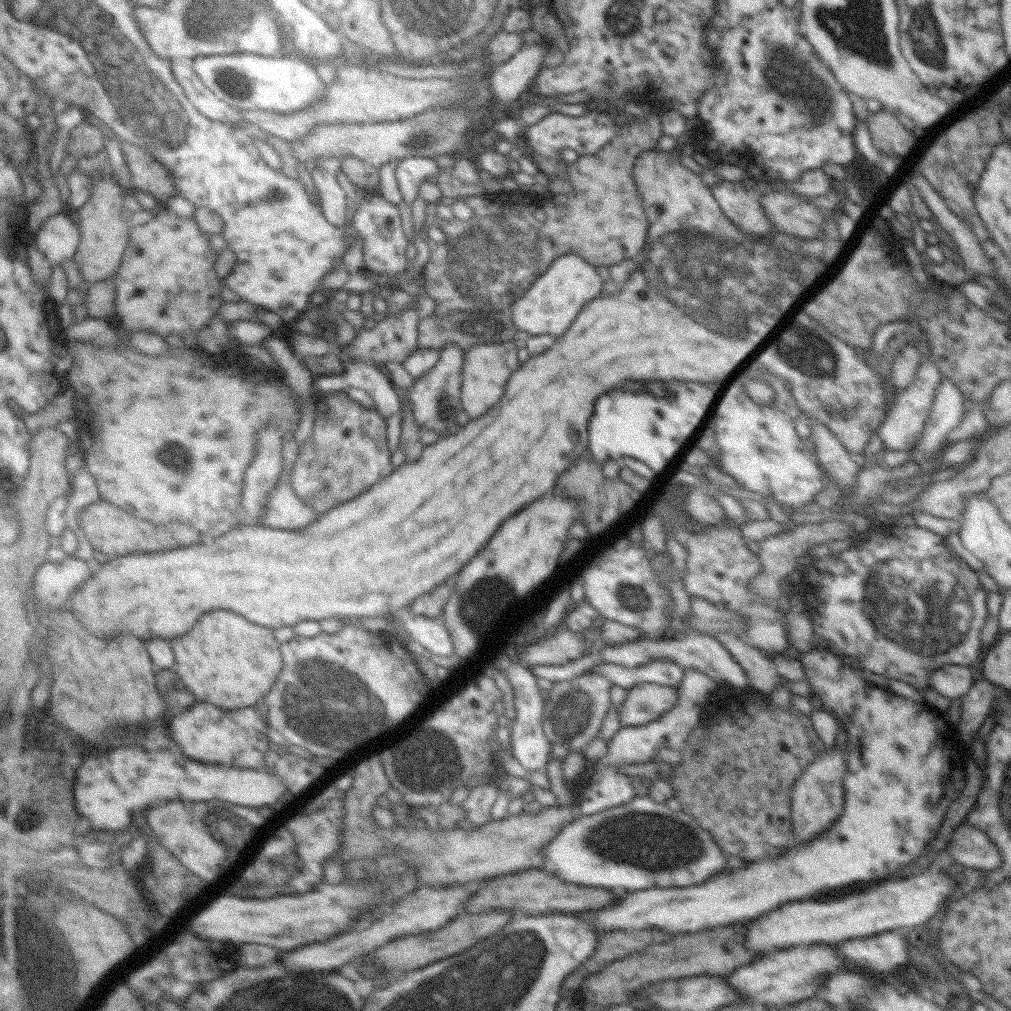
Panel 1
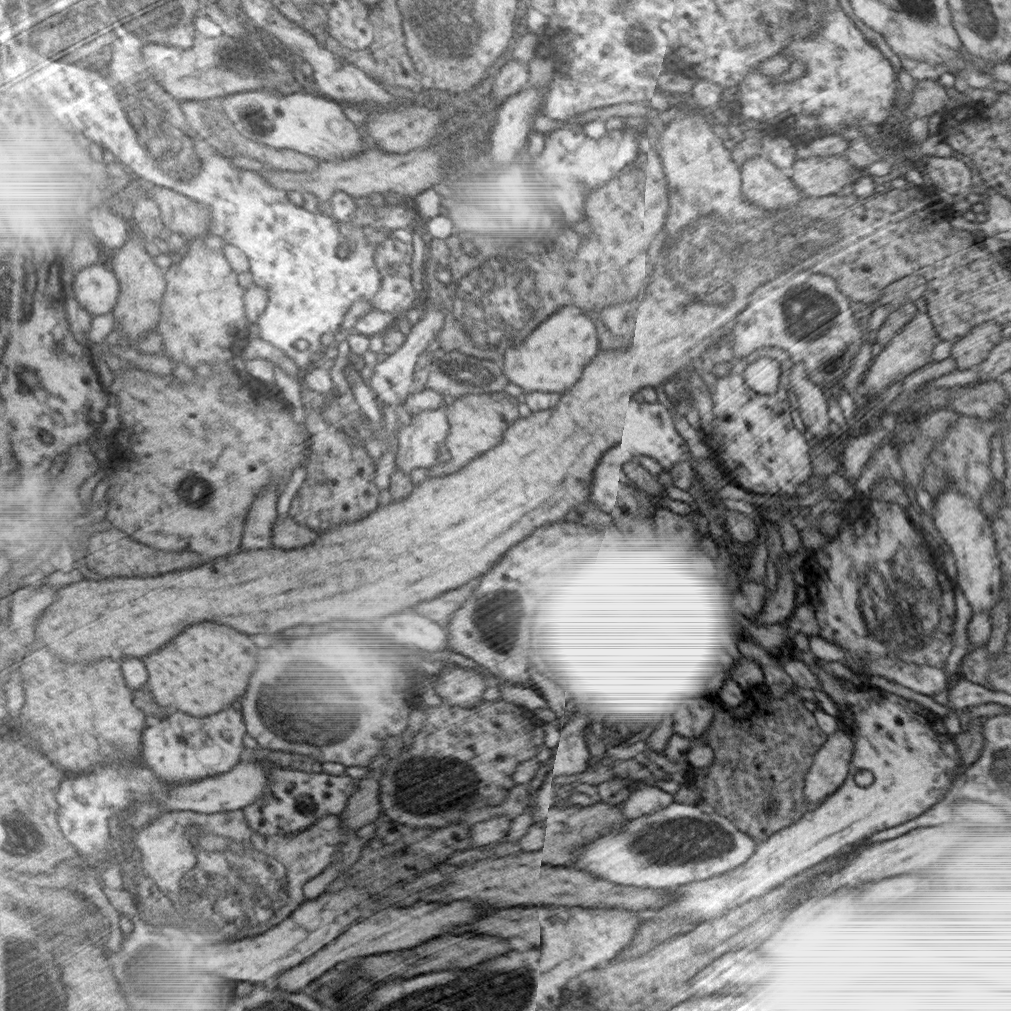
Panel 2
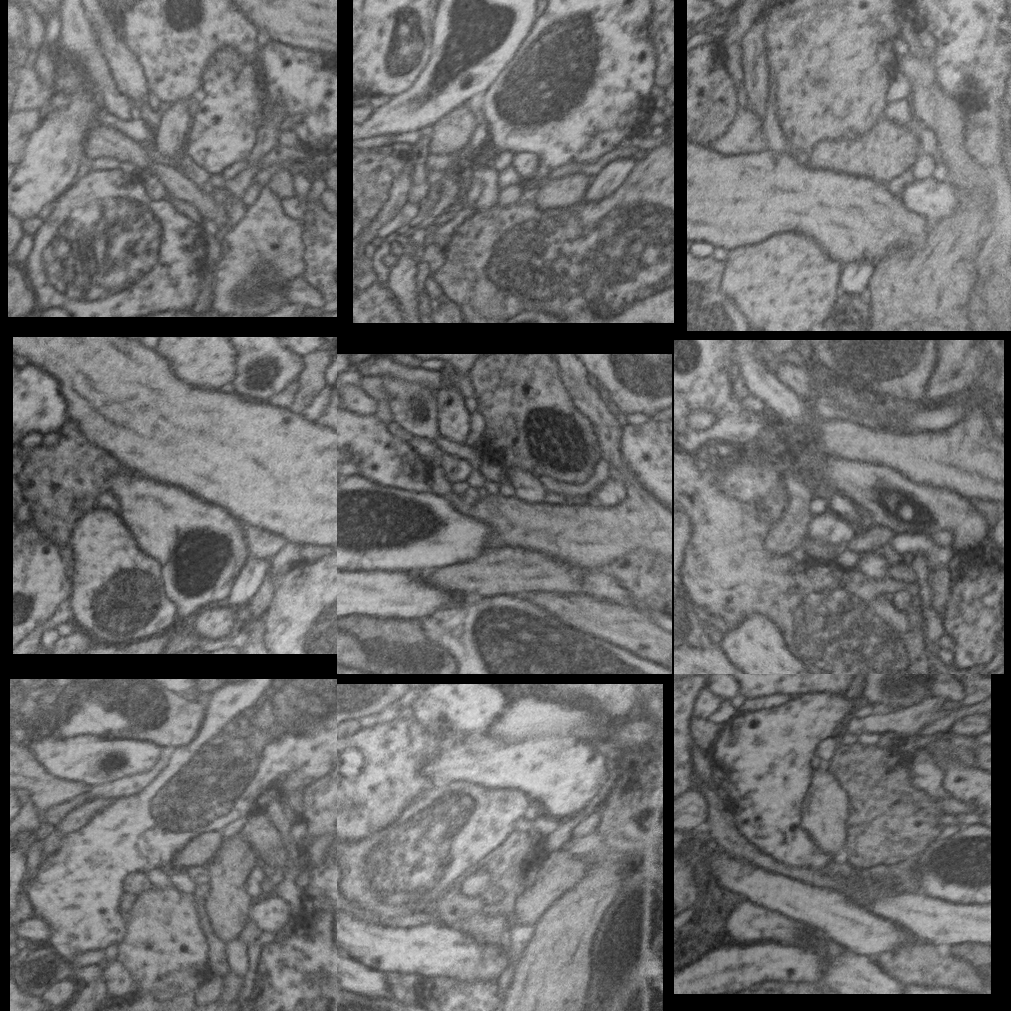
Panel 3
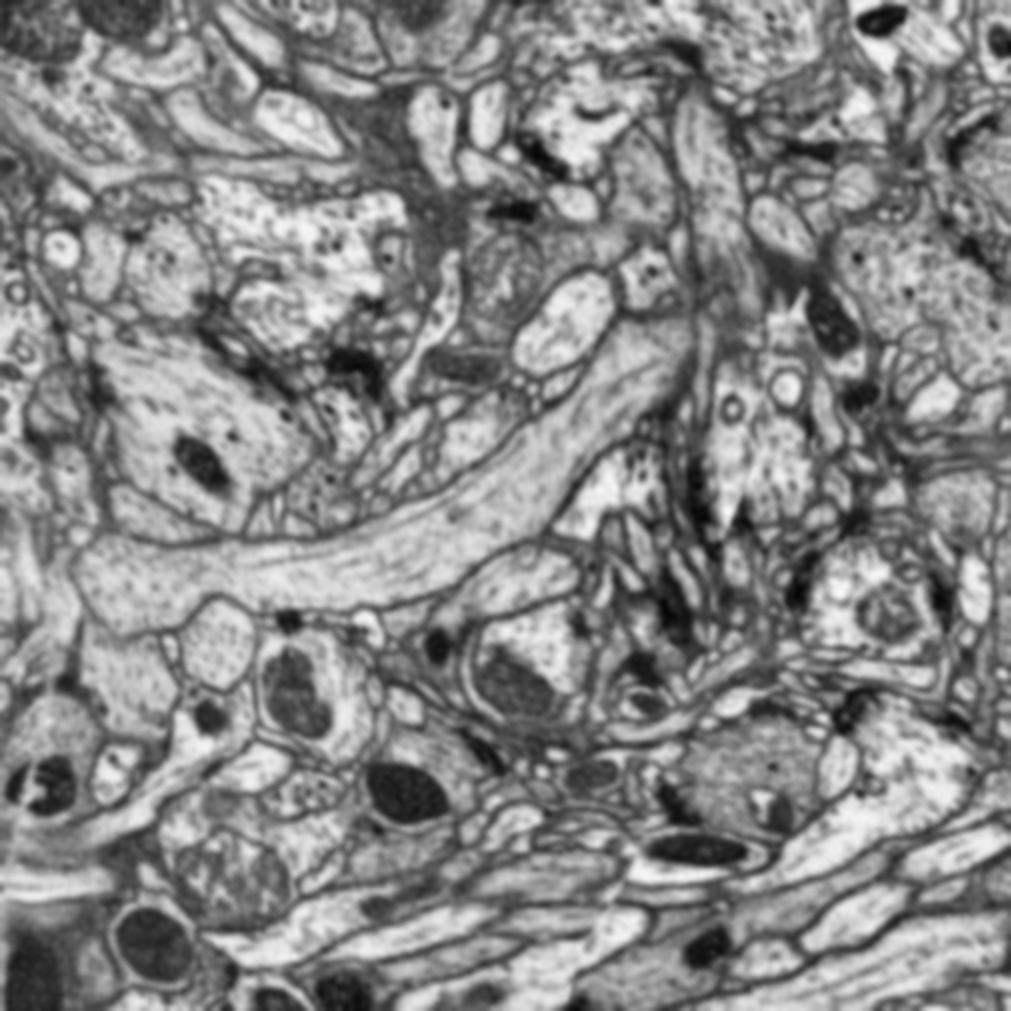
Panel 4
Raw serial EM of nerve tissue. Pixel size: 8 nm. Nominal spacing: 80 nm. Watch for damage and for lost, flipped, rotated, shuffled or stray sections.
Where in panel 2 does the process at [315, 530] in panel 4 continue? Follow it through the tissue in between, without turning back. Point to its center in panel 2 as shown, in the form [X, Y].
[289, 535]

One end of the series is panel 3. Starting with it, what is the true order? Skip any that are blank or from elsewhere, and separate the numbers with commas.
3, 1, 2, 4

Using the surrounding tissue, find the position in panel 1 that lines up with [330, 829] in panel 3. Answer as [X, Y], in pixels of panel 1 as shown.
[10, 121]

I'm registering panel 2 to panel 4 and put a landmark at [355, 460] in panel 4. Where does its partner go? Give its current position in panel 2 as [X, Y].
[362, 455]

